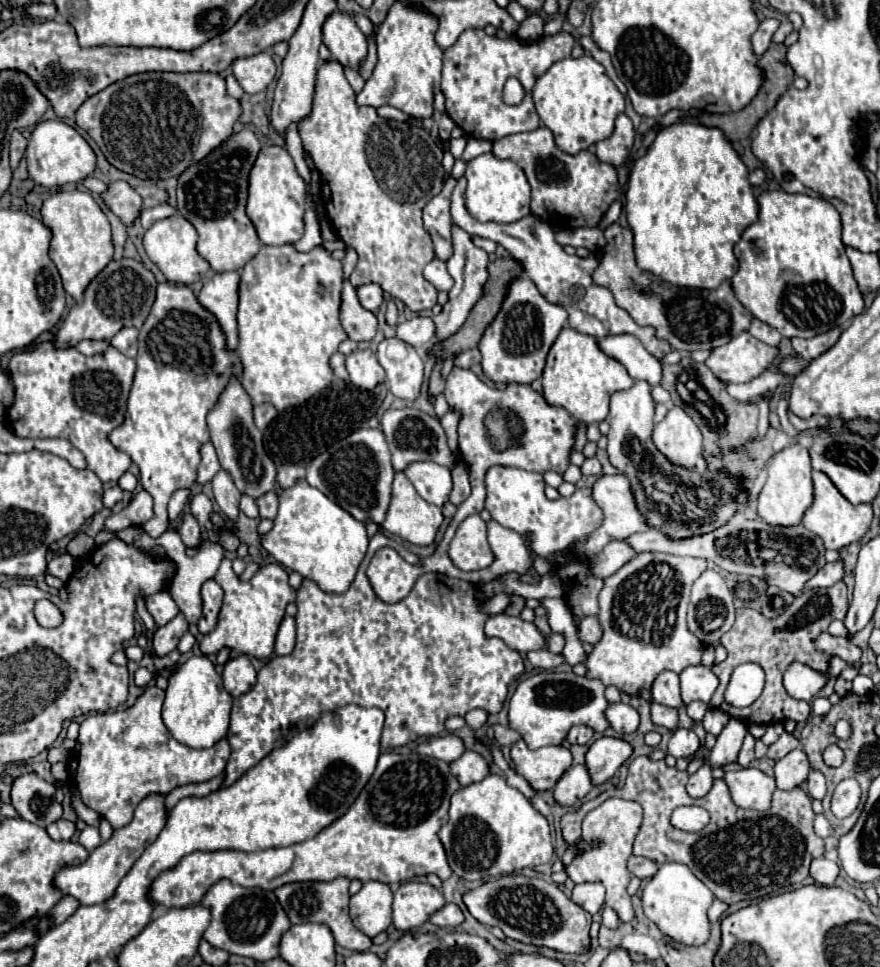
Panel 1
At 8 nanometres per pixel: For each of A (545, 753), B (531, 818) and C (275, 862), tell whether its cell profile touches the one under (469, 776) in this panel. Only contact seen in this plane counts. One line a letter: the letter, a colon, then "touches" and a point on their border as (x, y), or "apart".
A: apart
B: touches (478, 780)
C: touches (453, 775)

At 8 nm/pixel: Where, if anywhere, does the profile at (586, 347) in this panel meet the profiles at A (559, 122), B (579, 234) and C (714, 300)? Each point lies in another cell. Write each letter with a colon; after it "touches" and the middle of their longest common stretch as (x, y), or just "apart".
A: apart
B: apart
C: apart

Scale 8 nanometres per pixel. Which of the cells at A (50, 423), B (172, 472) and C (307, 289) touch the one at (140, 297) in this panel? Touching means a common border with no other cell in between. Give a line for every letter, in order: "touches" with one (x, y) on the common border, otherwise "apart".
A: touches (62, 347)
B: touches (151, 306)
C: apart

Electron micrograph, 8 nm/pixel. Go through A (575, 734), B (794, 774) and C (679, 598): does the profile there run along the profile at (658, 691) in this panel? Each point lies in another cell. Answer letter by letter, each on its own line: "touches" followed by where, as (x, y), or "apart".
A: apart
B: apart
C: touches (662, 672)

